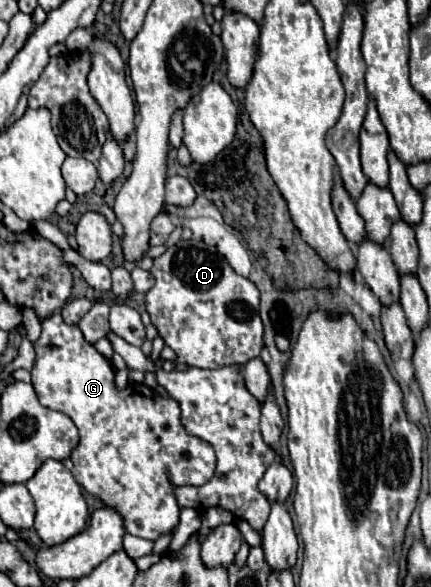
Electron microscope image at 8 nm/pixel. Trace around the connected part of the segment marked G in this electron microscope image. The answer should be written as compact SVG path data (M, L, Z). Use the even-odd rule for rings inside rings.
M59 312L41 320L41 336L35 342L35 366L31 370L33 388L39 402L51 410L67 414L79 428L81 442L71 454L73 478L91 496L99 498L107 508L113 508L125 522L125 530L133 536L157 540L159 534L171 532L179 524L179 506L175 498L177 486L199 486L215 474L215 452L213 448L189 436L181 424L181 408L173 398L155 394L145 384L129 384L127 388L115 386L115 370L111 362L89 344L81 330L73 324L65 324Z

